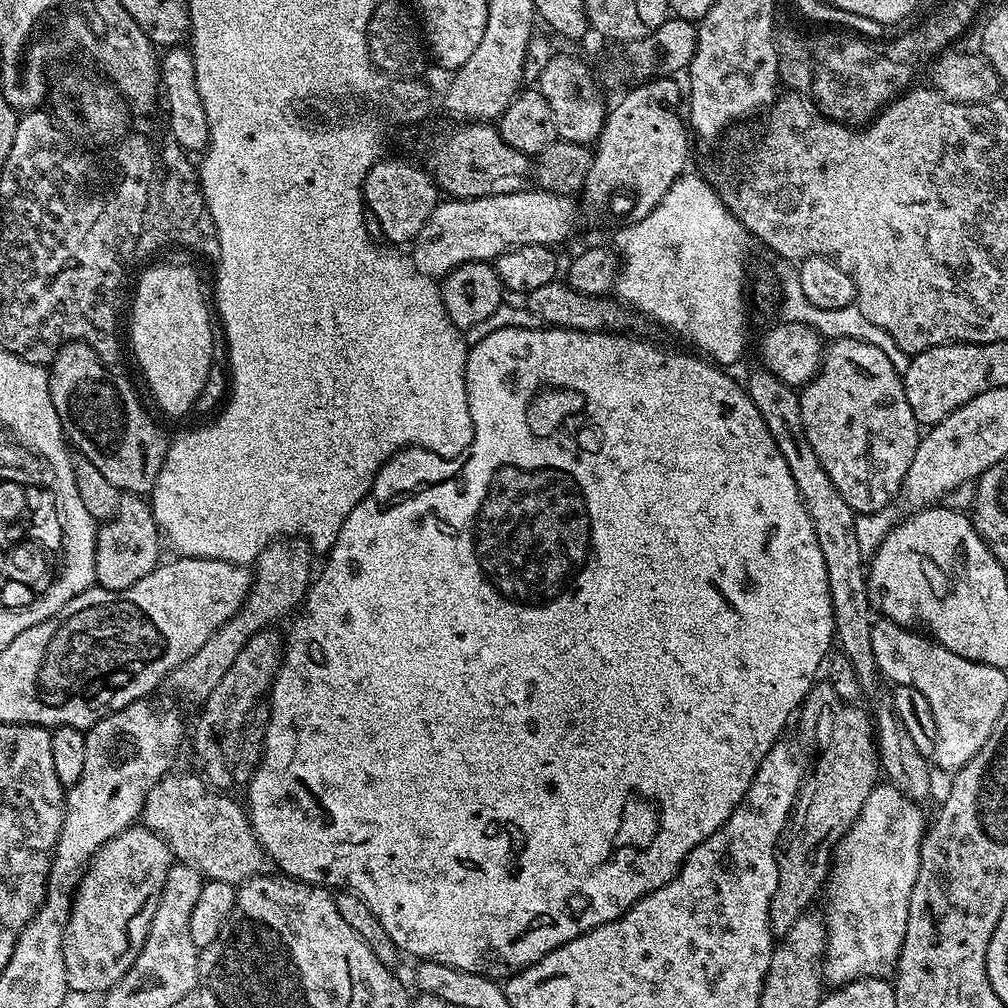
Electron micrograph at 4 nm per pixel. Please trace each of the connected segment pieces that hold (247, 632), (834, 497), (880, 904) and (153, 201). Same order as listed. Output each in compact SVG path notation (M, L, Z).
M285 536L267 544L261 550L260 557L254 561L252 585L244 599L244 605L218 630L214 630L214 634L210 634L208 641L193 656L186 658L186 662L179 664L166 677L166 688L168 684L174 695L189 700L195 706L204 705L214 686L222 682L226 670L230 670L234 658L238 658L242 646L250 642L252 635L273 627L277 623L275 620L282 619L292 607L295 609L303 601L314 579L312 559L313 550L303 536Z
M767 370L759 371L746 380L748 397L752 399L754 406L758 406L758 414L762 414L762 422L766 422L770 438L774 438L778 450L782 450L782 458L786 458L786 466L790 466L794 486L798 486L798 494L810 514L818 546L822 546L822 562L826 562L826 582L830 582L830 602L834 610L835 643L842 655L850 658L850 664L858 673L858 683L864 693L875 693L881 687L882 677L874 658L874 645L870 643L874 609L868 593L866 557L862 550L858 550L858 537L854 535L857 513L846 506L846 498L838 494L834 482L830 482L830 474L822 470L822 462L818 462L818 454L814 454L806 438L797 389L783 384Z
M877 783L874 790L870 790L870 798L862 806L858 818L852 824L840 843L834 849L834 859L830 865L830 875L826 881L826 896L828 892L828 909L822 912L824 925L828 931L828 941L824 947L824 962L822 965L822 976L829 985L839 986L849 984L855 980L865 980L867 976L878 976L888 978L893 975L896 964L900 960L902 942L906 938L906 918L908 917L908 907L910 906L910 890L914 890L914 878L918 878L918 866L920 865L920 847L924 841L926 833L926 820L924 824L924 812L919 808L915 799L909 798L890 783Z
M168 142L164 149L159 149L158 163L154 168L152 187L148 189L148 201L144 211L144 225L140 236L136 239L136 252L139 255L152 256L159 248L168 248L171 244L177 244L188 252L197 252L200 256L219 257L220 243L216 233L216 223L210 218L210 210L204 201L204 195L200 189L200 174L197 165L192 164L193 157L184 151L175 142Z

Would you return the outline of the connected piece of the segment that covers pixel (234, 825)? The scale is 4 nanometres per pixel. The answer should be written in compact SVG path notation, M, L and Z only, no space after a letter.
M169 774L163 776L160 781L146 794L144 811L142 813L143 827L149 828L152 832L162 837L168 843L173 857L181 864L188 864L197 868L204 880L217 880L226 882L233 886L239 886L245 880L261 875L265 871L266 857L264 848L258 842L258 838L252 832L252 825L249 824L245 809L236 800L231 800L228 794L221 794L213 790L203 775L176 776Z

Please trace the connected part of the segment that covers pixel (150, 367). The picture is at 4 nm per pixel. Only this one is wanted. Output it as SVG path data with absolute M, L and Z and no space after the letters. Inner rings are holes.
M156 264L140 276L136 297L132 300L132 352L144 371L144 380L156 399L156 404L168 416L184 416L193 411L196 399L206 386L206 378L214 363L212 357L212 320L208 317L210 304L204 301L200 276L184 264Z

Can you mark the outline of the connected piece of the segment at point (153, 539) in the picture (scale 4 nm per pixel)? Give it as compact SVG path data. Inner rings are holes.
M140 494L121 495L115 515L103 521L96 530L96 584L111 592L121 592L134 586L134 582L142 582L142 578L146 578L146 574L153 572L161 563L160 544L162 533L152 517L151 503Z

